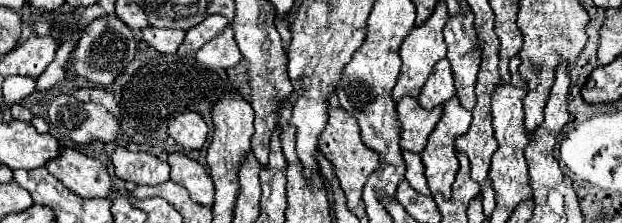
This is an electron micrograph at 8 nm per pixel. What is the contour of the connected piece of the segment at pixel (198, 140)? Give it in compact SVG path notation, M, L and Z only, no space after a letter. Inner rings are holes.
M193 111L181 113L169 123L169 135L177 141L177 145L185 149L201 149L207 139L207 133L209 129L205 125L205 119Z

